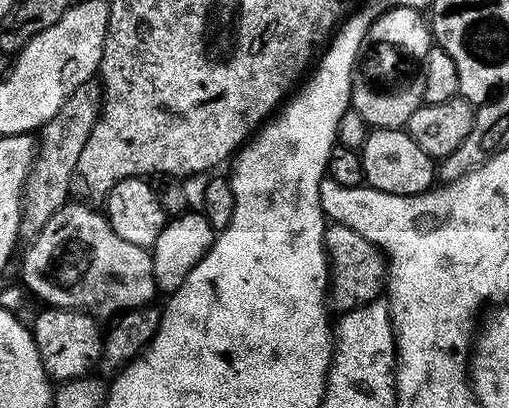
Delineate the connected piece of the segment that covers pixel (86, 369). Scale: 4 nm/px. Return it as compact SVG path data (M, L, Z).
M42 309L42 314L31 322L33 339L37 345L39 356L43 360L43 368L50 379L58 383L72 378L81 378L84 374L92 374L98 368L105 353L103 326L92 314L84 314L81 310Z

